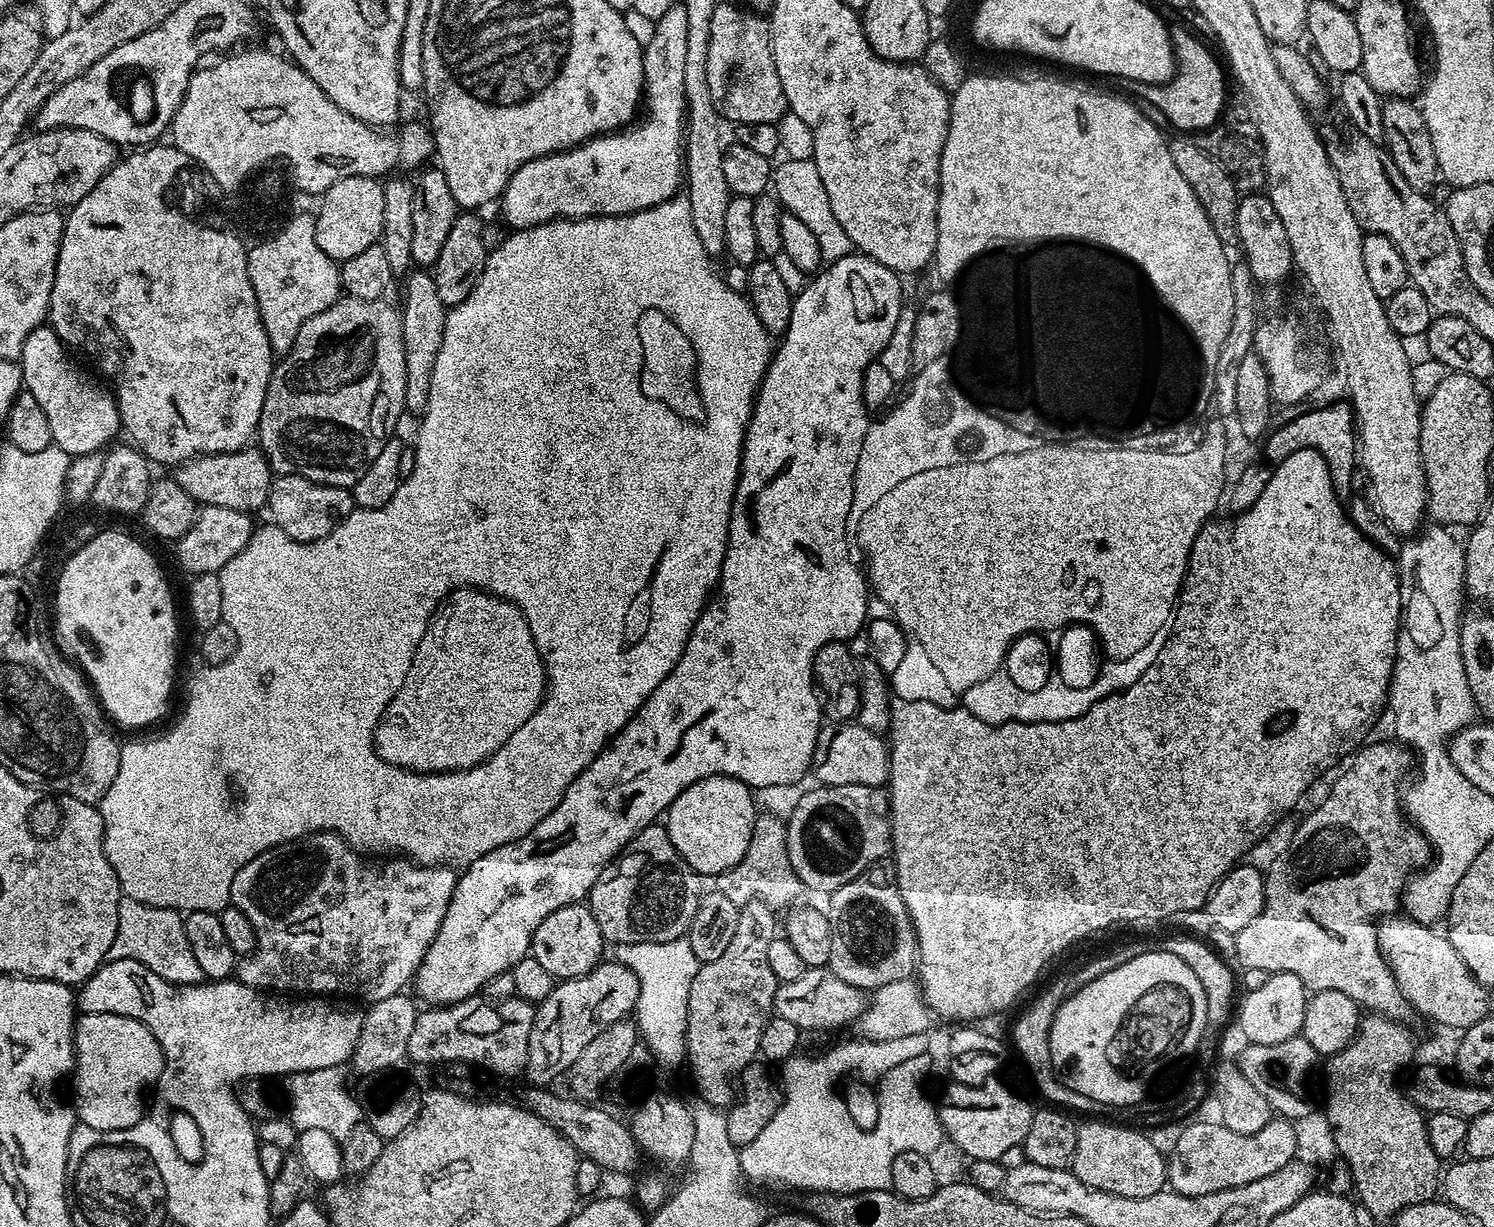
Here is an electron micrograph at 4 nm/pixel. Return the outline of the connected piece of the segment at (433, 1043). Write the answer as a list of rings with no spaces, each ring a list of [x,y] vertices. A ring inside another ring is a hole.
[[[474,995],[453,1004],[428,1006],[417,1011],[407,1059],[416,1064],[463,1064],[473,1069],[485,1068],[496,1076],[519,1077],[524,1070],[535,1017],[535,1007],[519,998],[489,1000]]]

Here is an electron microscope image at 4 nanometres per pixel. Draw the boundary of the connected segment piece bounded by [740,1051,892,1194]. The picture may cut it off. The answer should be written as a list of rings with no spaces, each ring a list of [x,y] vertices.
[[[821,1051],[814,1056],[803,1056],[797,1054],[790,1059],[783,1061],[779,1065],[780,1076],[782,1081],[782,1099],[780,1108],[774,1114],[774,1118],[770,1118],[770,1122],[763,1130],[758,1133],[758,1138],[754,1138],[754,1142],[750,1142],[746,1147],[740,1149],[740,1171],[745,1177],[748,1176],[756,1184],[768,1184],[771,1180],[776,1180],[776,1184],[780,1188],[801,1188],[804,1194],[813,1192],[835,1192],[837,1194],[847,1194],[850,1192],[882,1192],[892,1187],[892,1177],[888,1174],[888,1148],[884,1148],[883,1144],[876,1144],[876,1140],[872,1140],[872,1136],[864,1136],[866,1130],[862,1130],[858,1126],[848,1128],[848,1136],[844,1136],[844,1148],[836,1148],[836,1100],[841,1097],[838,1086],[832,1083],[832,1068],[828,1068],[828,1056]]]

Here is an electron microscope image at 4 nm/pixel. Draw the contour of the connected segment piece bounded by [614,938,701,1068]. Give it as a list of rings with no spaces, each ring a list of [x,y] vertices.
[[[687,938],[670,942],[638,942],[637,944],[617,944],[615,959],[625,964],[638,978],[640,993],[634,1013],[634,1023],[639,1039],[647,1046],[649,1053],[660,1064],[676,1068],[685,1063],[686,1018],[688,1017],[688,999],[690,982],[698,974],[701,963],[694,958]]]

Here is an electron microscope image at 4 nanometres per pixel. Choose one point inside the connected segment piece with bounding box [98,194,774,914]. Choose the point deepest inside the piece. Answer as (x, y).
(428, 680)

